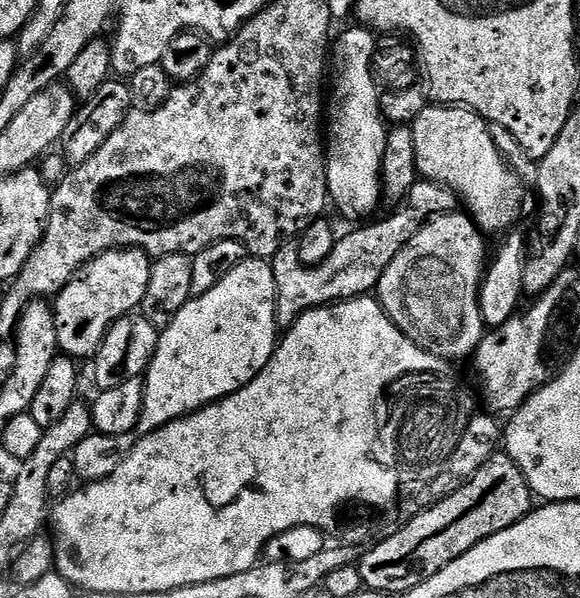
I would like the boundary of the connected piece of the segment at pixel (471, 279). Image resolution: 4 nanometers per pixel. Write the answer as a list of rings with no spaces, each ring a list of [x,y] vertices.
[[[467,213],[443,214],[430,219],[418,236],[390,260],[390,268],[382,272],[378,287],[380,306],[407,338],[434,356],[468,360],[478,344],[485,341],[480,284],[486,273],[490,246],[488,250],[484,241],[485,235]]]

